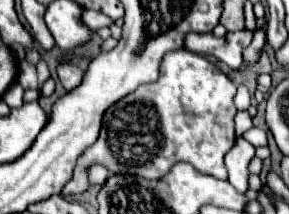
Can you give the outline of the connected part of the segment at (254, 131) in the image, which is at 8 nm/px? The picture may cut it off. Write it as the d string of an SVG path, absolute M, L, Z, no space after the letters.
M252 127L250 131L246 131L246 133L244 133L244 139L250 141L254 147L266 145L266 133L264 133L262 129L258 129L258 127Z

